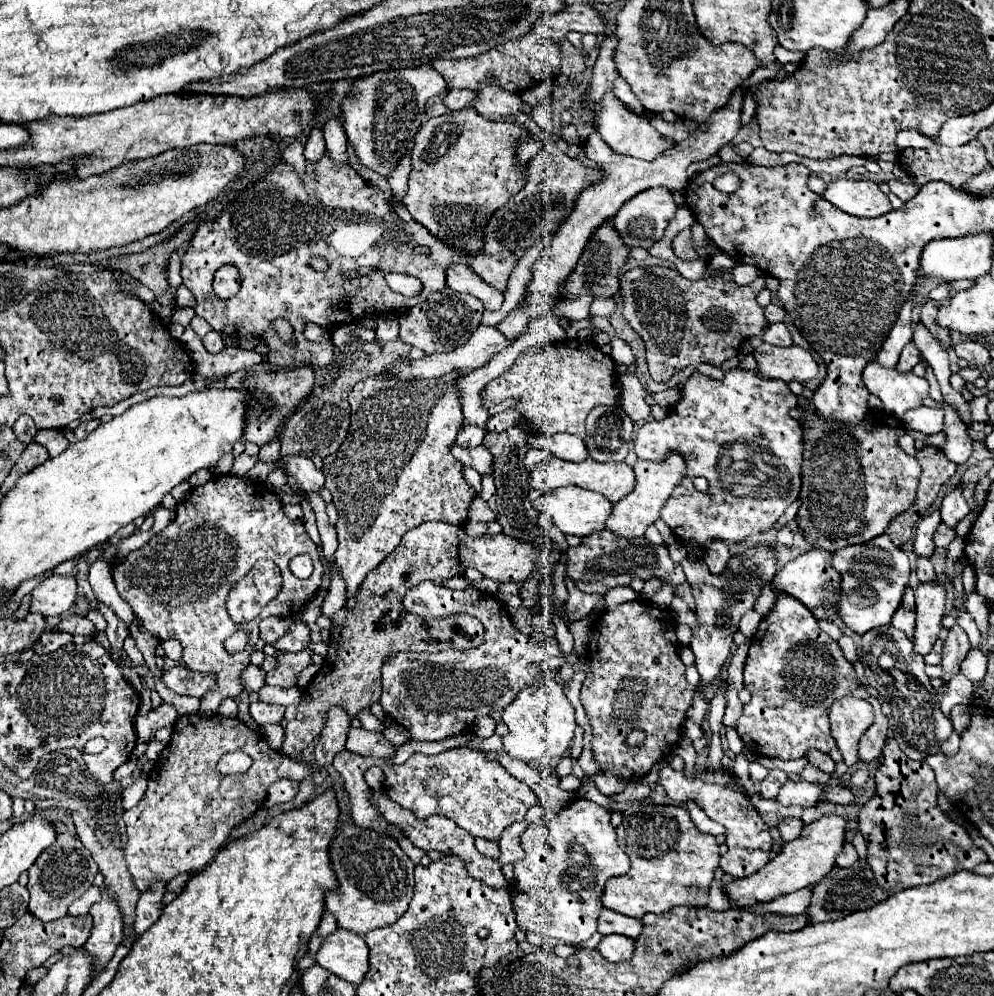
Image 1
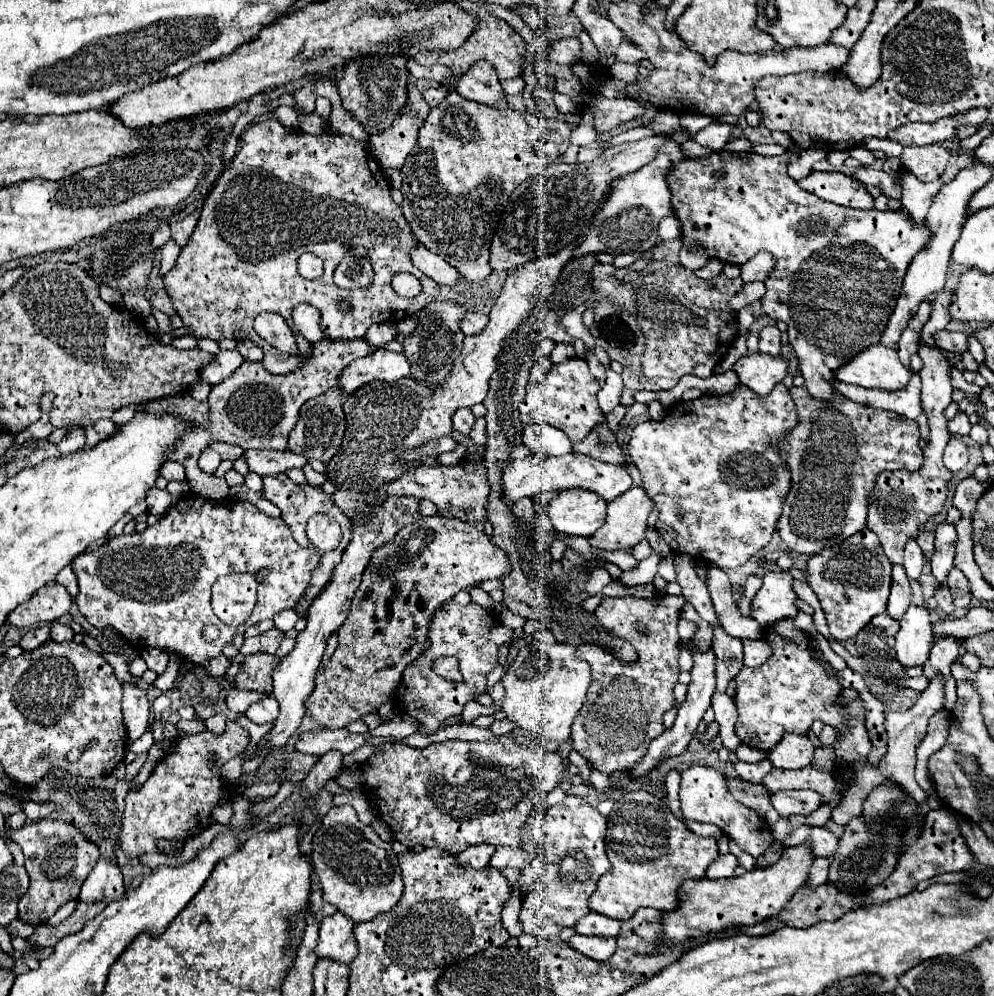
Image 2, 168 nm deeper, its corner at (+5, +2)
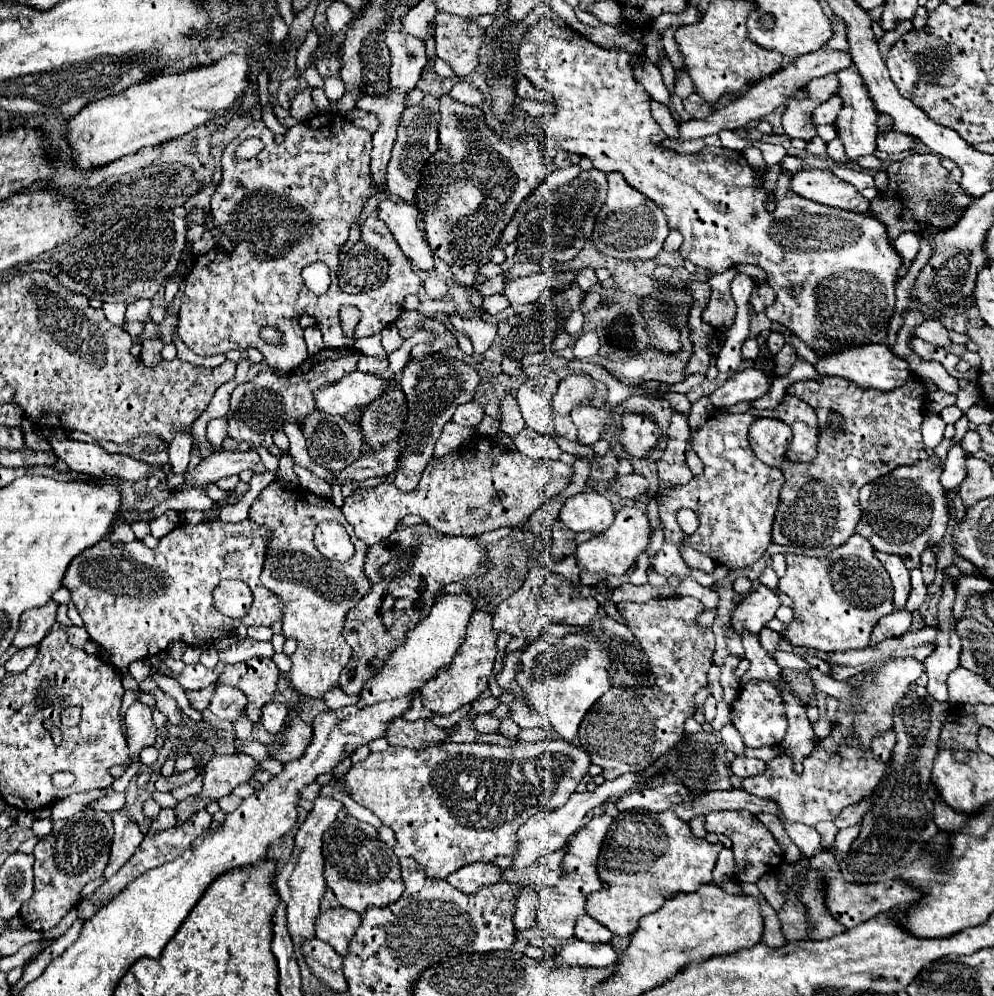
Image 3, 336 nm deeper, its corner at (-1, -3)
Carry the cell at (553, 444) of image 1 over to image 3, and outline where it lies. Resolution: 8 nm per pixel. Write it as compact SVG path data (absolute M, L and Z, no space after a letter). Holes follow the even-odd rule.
M523 429L519 435L515 435L513 443L519 449L519 453L531 459L559 459L561 455L561 447L553 437L541 435L531 429Z

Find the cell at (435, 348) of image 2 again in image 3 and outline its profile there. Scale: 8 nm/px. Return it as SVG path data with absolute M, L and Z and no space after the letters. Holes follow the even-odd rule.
M431 353L423 359L411 359L403 367L401 389L407 395L411 415L407 417L403 435L399 437L401 461L393 479L393 483L401 491L411 491L417 487L423 469L433 457L433 447L443 425L451 421L451 415L459 405L469 403L475 397L479 381L481 381L481 375L477 369L473 369L469 363L457 357L451 357L449 353Z

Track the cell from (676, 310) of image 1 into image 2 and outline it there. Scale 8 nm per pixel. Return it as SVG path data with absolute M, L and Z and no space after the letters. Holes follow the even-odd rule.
M597 264L591 270L591 286L595 292L599 292L605 300L613 302L615 306L621 306L629 310L641 324L641 330L645 334L645 354L643 354L643 374L649 382L659 386L661 390L671 390L683 374L693 374L699 378L709 378L713 374L713 360L719 362L725 358L727 350L731 348L731 342L737 338L737 314L731 312L729 300L741 290L743 280L735 278L729 280L723 274L701 280L695 276L695 272L683 268L683 266L669 266L663 270L657 270L653 274L637 276L637 282L619 282L613 278L613 264Z

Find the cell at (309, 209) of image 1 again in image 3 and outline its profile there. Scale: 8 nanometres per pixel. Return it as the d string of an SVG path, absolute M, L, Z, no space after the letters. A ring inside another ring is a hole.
M321 113L321 115L315 115L313 119L307 119L307 121L301 121L301 123L293 125L293 127L287 129L283 135L273 133L263 121L251 123L237 139L233 139L233 141L225 147L225 151L223 151L223 179L221 179L217 191L215 191L213 197L211 197L211 215L213 215L213 223L215 223L215 227L217 227L225 237L229 237L229 241L233 243L233 251L227 253L227 251L219 251L219 247L215 247L215 249L207 251L205 255L197 255L197 257L195 257L195 261L193 261L193 265L191 265L191 271L189 271L189 275L185 277L185 289L183 289L183 297L181 297L181 311L179 311L179 323L177 323L177 335L179 335L179 339L181 339L189 349L193 349L197 355L227 353L229 349L239 349L239 351L243 351L243 349L255 347L255 349L259 349L263 354L265 361L269 363L269 367L271 367L273 371L293 371L309 359L309 353L303 338L303 329L298 322L301 315L313 315L313 317L315 317L315 321L319 323L319 329L321 329L321 333L323 333L325 347L331 347L331 349L335 349L335 347L339 347L339 349L343 349L343 347L351 349L351 347L355 345L357 339L369 337L369 335L377 335L377 333L381 333L383 327L395 323L397 317L403 313L403 301L405 301L405 297L411 295L411 293L417 295L419 289L421 289L421 281L419 281L419 277L415 275L415 271L411 269L409 259L403 255L403 251L401 251L399 245L395 243L391 231L387 229L387 223L383 223L383 221L379 219L377 211L371 213L369 217L365 217L363 221L359 221L359 219L361 219L361 213L363 213L363 209L365 209L367 199L373 197L377 191L379 191L379 189L375 187L373 177L371 177L371 133L367 133L367 131L355 127L353 123L345 121L343 117L339 117L339 115L335 115L335 113ZM249 137L261 139L263 145L265 145L263 151L261 151L257 157L253 157L253 159L235 161L235 151L237 151L237 147L241 145L241 141L245 141L245 139L249 139ZM355 221L359 221L359 227L361 227L361 241L367 243L369 247L377 249L379 253L383 253L385 259L389 261L389 277L387 277L387 281L385 281L383 287L361 292L359 295L349 295L349 293L343 293L343 291L339 289L339 283L337 283L337 265L339 265L339 257L337 257L337 255L339 255L339 247L347 241L349 229L351 229L351 225L353 225ZM315 261L321 261L321 263L329 265L329 269L331 269L331 279L333 279L333 283L331 283L331 287L329 287L329 291L327 291L325 295L315 295L315 293L311 293L311 291L305 287L303 279L301 279L301 269L303 269L307 263L315 263ZM347 303L349 303L349 305L355 305L355 307L361 311L361 321L359 321L359 325L357 325L353 337L345 337L345 335L343 335L341 325L339 325L339 317L337 317L339 307L341 307L341 305L347 305ZM263 325L277 325L277 327L285 333L285 343L279 345L279 347L273 347L273 345L265 343L265 341L259 337L259 331L261 331L259 327L263 327Z

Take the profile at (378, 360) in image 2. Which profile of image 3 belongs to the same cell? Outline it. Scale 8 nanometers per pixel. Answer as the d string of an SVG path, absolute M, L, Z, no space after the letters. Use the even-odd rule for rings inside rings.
M351 371L351 375L345 375L343 379L339 379L339 383L315 391L317 409L331 415L347 415L379 397L381 391L389 387L389 381L391 379L379 377L375 373Z

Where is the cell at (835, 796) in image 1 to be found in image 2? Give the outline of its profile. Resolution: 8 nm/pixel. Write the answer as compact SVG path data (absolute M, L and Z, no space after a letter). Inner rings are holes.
M779 790L773 792L769 800L779 816L793 816L793 814L807 816L821 804L821 796L811 790Z

